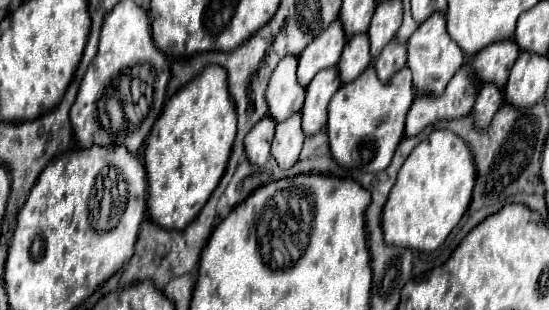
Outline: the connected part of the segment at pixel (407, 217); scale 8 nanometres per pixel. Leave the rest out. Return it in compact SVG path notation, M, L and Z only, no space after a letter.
M434 130L424 142L420 142L412 150L412 154L406 158L406 162L398 170L396 184L390 190L390 196L382 212L384 242L390 246L402 246L402 248L412 248L412 250L422 250L422 252L436 250L448 238L452 228L460 222L460 218L468 210L474 178L476 178L476 168L464 140L460 136L454 136L448 130Z

